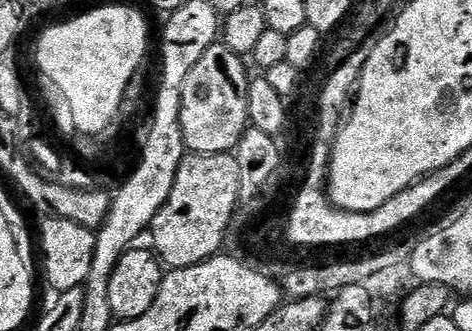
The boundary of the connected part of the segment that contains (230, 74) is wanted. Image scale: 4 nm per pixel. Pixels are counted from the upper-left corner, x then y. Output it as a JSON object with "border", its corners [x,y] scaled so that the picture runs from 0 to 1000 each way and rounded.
{"border":[[[456,133],[422,169],[422,193],[396,218],[396,242],[388,242],[383,269],[383,396],[392,426],[394,456],[413,465],[483,465],[500,456],[528,381],[523,350],[523,266],[532,245],[530,227],[519,227],[513,166],[489,157],[472,133]]]}

